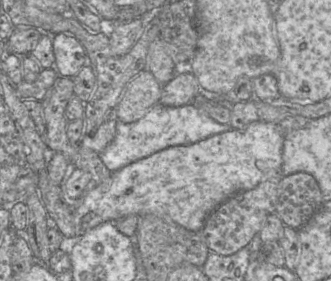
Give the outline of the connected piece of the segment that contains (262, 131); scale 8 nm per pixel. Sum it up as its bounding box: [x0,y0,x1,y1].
[76,120,284,232]

